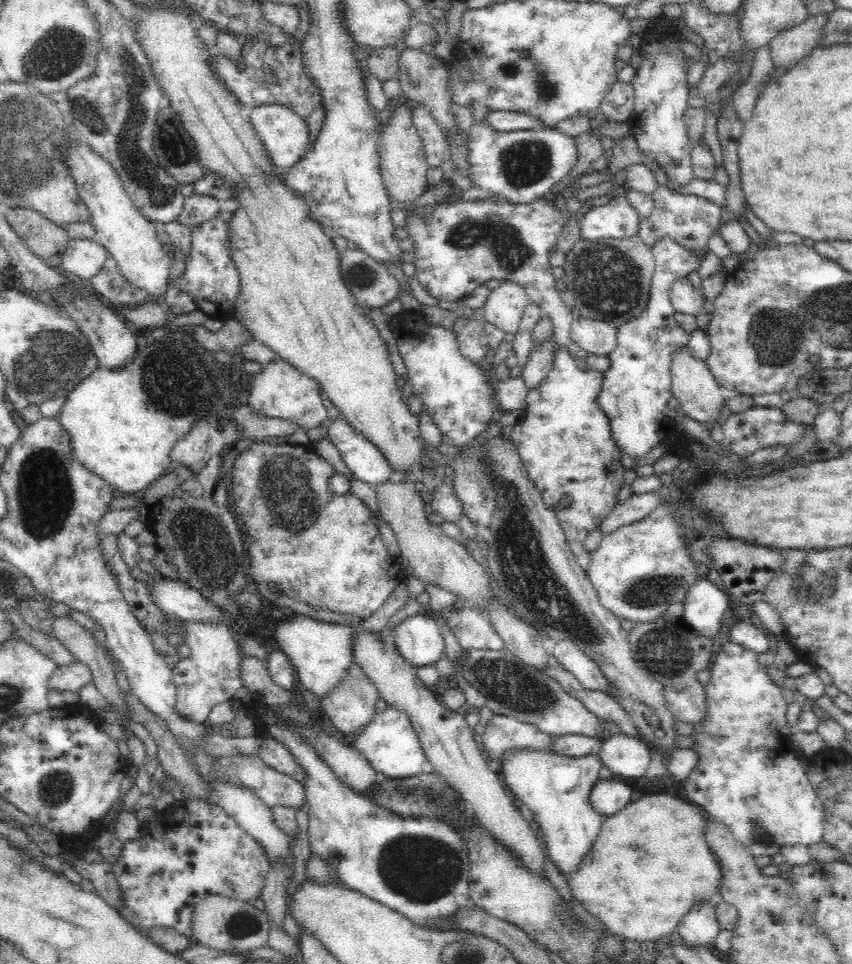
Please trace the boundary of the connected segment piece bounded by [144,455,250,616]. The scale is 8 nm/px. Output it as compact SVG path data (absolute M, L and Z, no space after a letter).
M214 455L199 470L193 478L184 480L169 496L161 498L154 506L147 508L144 519L147 527L154 532L158 548L165 552L167 559L172 563L180 579L186 581L192 588L199 590L212 604L229 612L231 616L240 614L240 605L232 601L234 592L242 592L249 582L248 555L244 550L244 539L236 517L230 506L216 506L212 501L212 494L217 486L218 478L222 472L220 455Z

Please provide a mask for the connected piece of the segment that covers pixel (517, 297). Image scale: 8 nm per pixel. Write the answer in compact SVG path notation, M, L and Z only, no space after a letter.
M501 281L500 286L492 290L484 304L486 322L505 334L516 335L524 309L530 304L530 298L522 286L510 281Z

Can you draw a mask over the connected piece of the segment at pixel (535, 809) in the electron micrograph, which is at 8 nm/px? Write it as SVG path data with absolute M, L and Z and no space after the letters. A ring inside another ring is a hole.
M522 749L506 753L501 764L504 785L511 795L534 814L532 824L543 835L546 857L550 857L550 861L567 881L600 838L605 820L589 804L590 792L599 780L600 769L604 766L599 749L578 758Z

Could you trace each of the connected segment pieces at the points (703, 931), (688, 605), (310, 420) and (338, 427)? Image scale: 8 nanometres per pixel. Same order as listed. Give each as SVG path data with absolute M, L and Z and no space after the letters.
M716 905L694 906L694 910L686 914L676 931L681 938L680 942L686 947L713 948L717 934L721 931L716 917Z
M706 578L697 580L683 600L683 619L698 634L712 639L722 624L728 604L726 592Z
M284 360L271 361L264 366L260 374L250 377L251 386L245 398L246 404L254 411L267 416L268 418L282 418L299 426L300 432L308 432L317 428L324 421L326 407L320 397L320 385L318 381L301 374L294 366Z
M340 418L330 419L330 422L326 437L338 449L346 468L358 481L376 486L392 479L392 469L376 446L357 436Z

